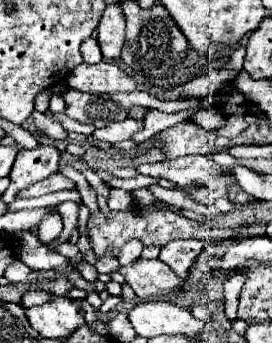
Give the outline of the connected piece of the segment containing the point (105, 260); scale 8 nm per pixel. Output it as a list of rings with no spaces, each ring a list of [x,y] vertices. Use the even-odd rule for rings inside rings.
[[[106,255],[96,261],[95,267],[101,274],[110,274],[111,272],[118,271],[120,263],[113,255]]]

